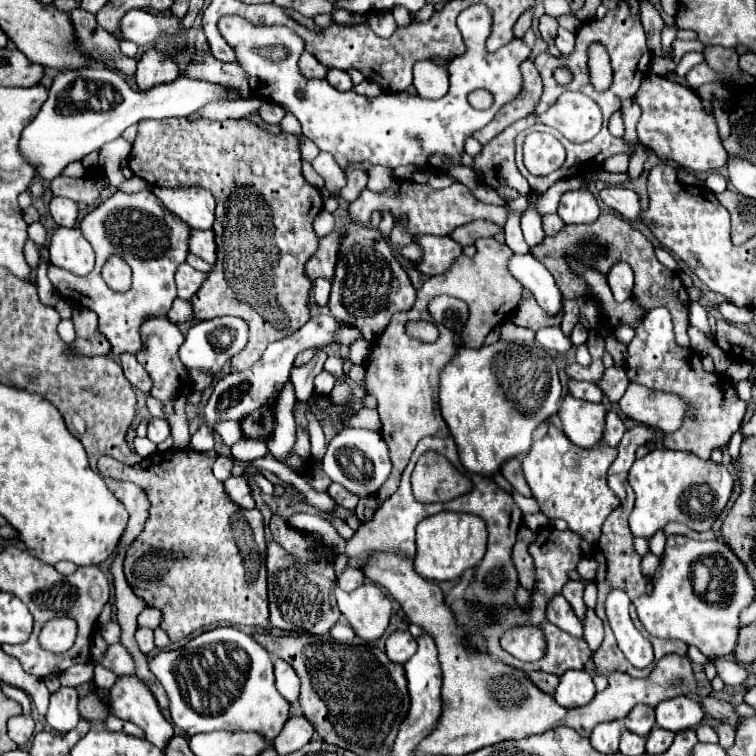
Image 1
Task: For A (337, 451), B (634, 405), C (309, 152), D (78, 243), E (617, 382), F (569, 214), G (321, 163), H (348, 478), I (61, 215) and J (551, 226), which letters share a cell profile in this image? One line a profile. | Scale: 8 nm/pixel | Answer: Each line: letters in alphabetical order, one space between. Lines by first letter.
A H
B
C
D
E
F
G
I
J

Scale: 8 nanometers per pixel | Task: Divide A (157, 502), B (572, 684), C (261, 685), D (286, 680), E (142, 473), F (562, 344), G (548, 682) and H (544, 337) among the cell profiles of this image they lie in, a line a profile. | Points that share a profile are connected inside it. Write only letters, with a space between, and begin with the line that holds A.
A E
B
C
D
F H
G

